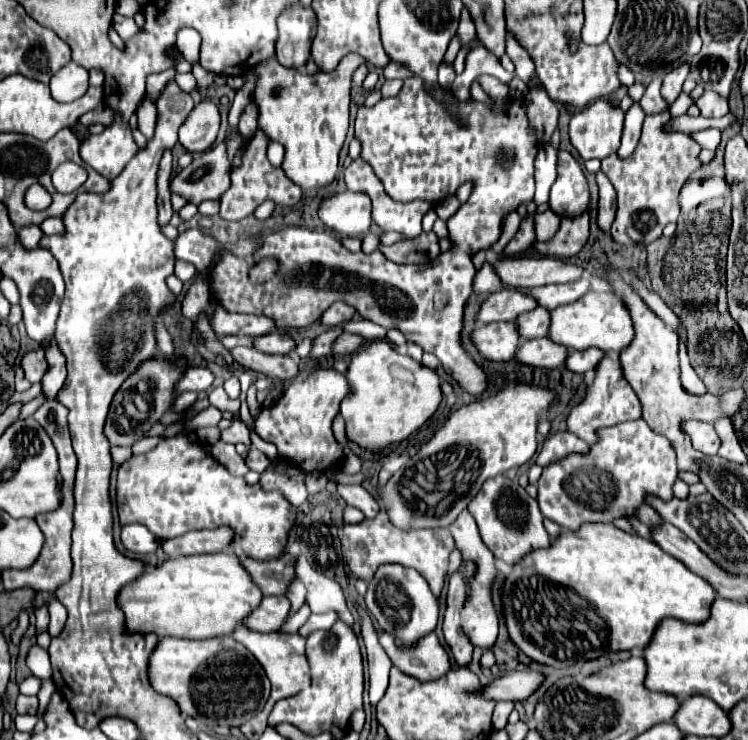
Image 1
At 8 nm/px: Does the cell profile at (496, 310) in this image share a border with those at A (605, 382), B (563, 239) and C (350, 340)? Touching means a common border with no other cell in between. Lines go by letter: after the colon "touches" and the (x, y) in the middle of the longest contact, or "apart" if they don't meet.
A: apart
B: apart
C: apart

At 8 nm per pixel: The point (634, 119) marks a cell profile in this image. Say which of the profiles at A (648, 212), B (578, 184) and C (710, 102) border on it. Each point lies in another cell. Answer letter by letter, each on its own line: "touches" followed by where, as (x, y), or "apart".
A: touches (636, 145)
B: apart
C: apart

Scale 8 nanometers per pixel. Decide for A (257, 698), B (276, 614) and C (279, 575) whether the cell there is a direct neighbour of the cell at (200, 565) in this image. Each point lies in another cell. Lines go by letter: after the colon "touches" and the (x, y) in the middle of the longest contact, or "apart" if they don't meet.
A: touches (194, 640)
B: touches (253, 610)
C: touches (250, 577)

